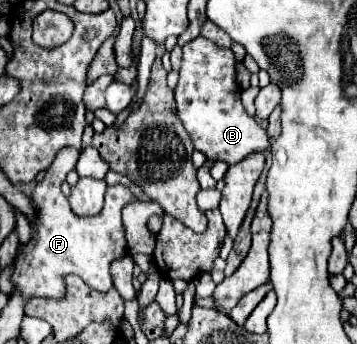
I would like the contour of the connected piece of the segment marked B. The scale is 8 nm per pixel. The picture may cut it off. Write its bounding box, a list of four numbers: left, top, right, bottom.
[176,37,270,165]

